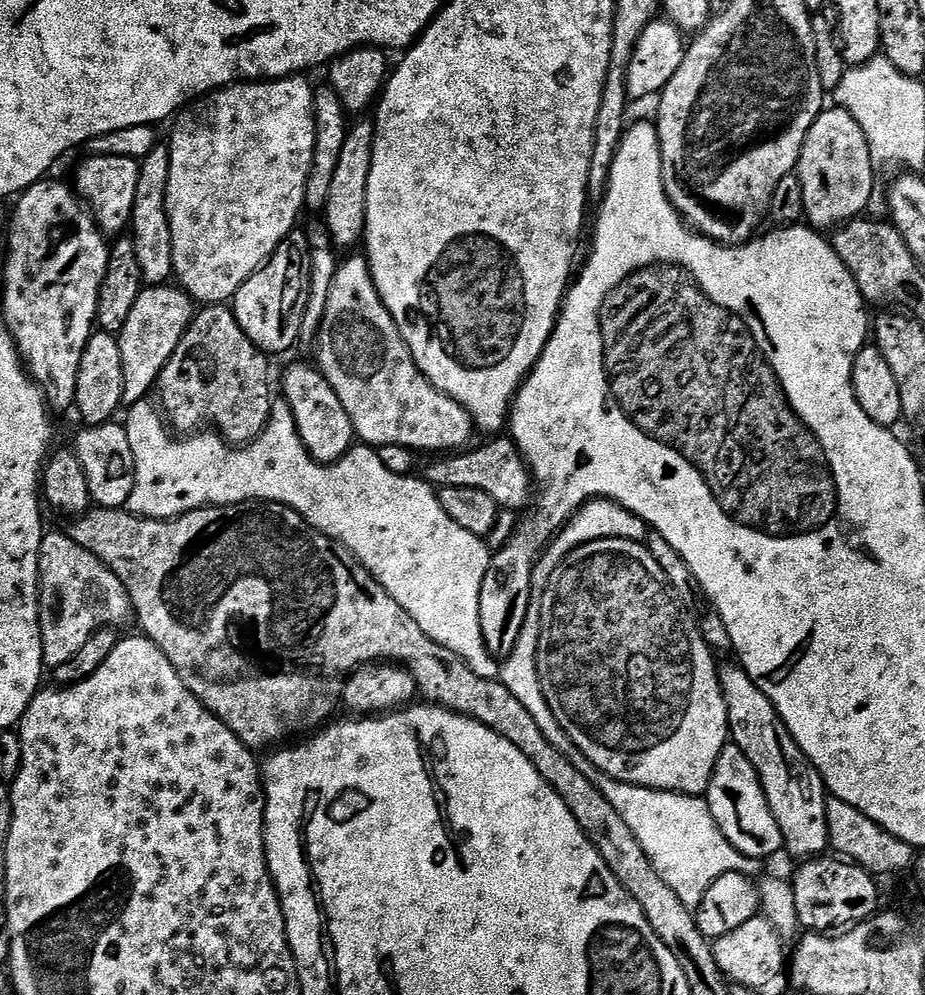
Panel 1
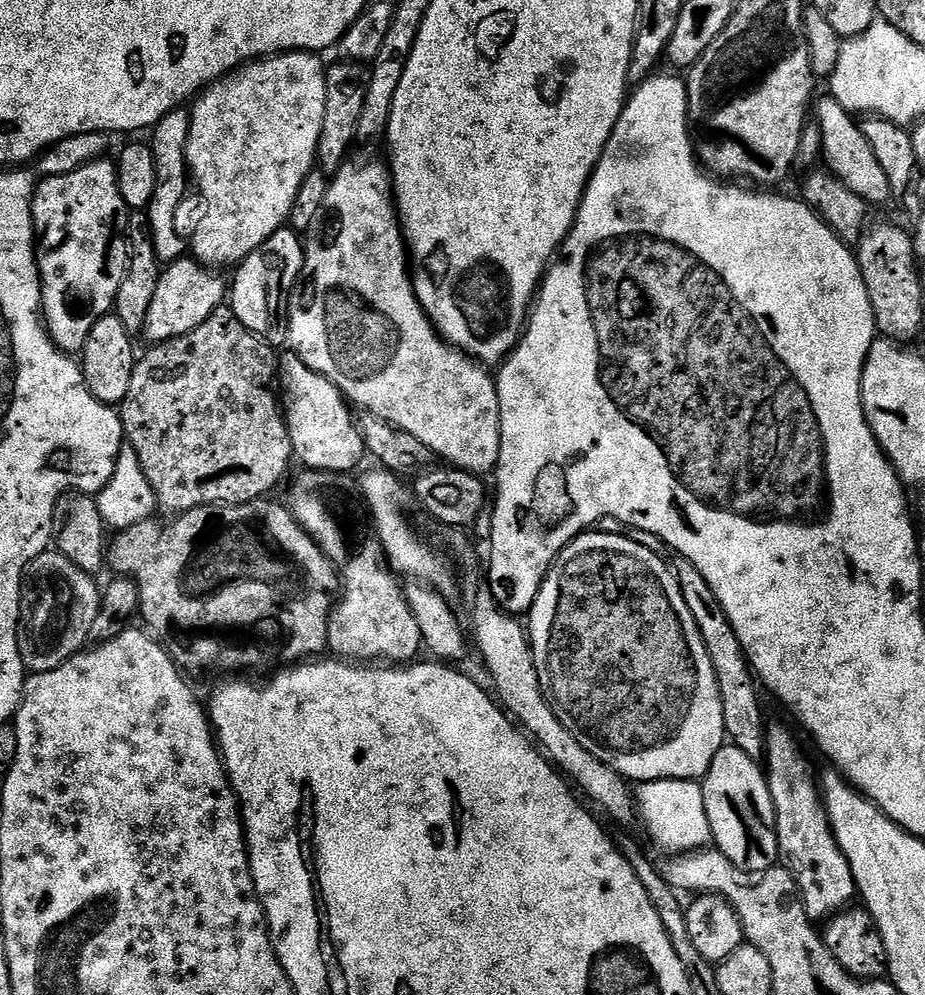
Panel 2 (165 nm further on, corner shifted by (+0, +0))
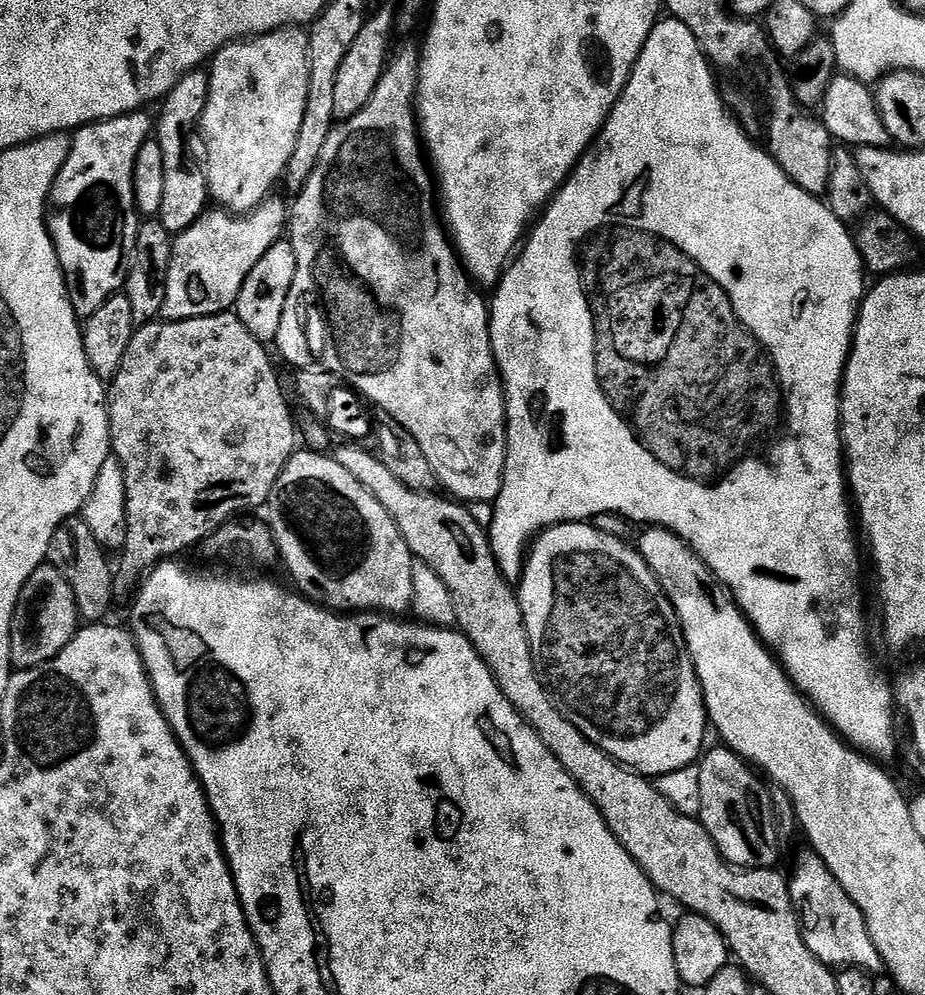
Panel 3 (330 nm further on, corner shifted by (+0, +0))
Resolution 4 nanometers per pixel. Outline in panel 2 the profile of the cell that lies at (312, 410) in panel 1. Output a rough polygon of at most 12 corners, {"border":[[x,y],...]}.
{"border":[[286,350],[278,390],[295,459],[351,473],[364,436],[335,384]]}

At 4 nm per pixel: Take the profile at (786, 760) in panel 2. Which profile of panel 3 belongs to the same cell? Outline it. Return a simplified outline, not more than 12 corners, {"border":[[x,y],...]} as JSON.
{"border":[[797,854],[788,889],[810,954],[885,971],[864,912],[820,855]]}

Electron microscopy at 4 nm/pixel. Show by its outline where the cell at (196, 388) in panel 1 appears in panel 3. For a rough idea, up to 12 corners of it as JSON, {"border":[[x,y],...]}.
{"border":[[235,311],[137,327],[107,389],[112,599],[263,509],[298,451]]}

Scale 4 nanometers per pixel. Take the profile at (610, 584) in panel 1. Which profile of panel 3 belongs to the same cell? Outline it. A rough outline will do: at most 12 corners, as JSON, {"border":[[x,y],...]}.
{"border":[[588,522],[518,595],[545,688],[649,778],[701,759],[704,691],[652,567]]}

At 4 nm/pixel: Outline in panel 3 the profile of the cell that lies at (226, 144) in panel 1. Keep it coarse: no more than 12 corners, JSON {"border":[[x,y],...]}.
{"border":[[308,33],[237,40],[210,61],[199,131],[208,194],[273,195],[310,90]]}

